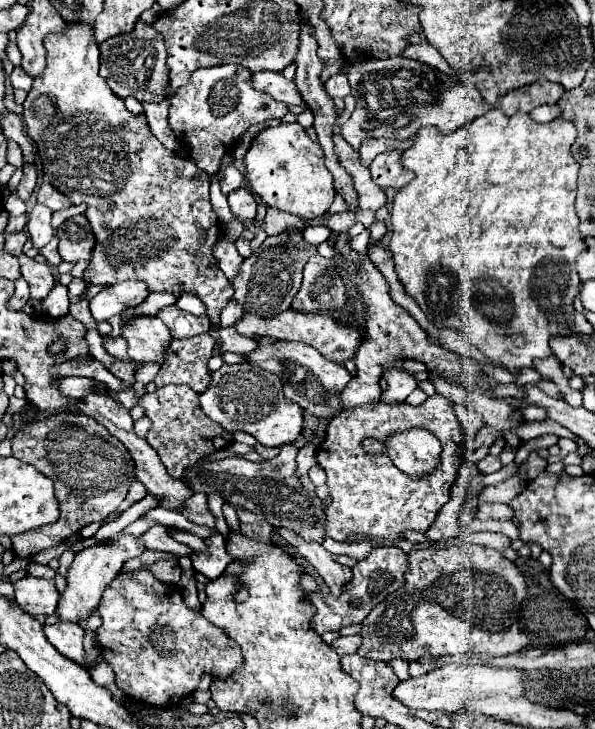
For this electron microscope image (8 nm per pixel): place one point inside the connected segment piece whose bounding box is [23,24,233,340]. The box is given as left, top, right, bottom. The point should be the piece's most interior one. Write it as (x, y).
(149, 209)

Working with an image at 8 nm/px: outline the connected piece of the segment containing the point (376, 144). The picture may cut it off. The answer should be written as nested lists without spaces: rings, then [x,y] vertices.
[[[407,138],[407,140],[367,140],[363,142],[363,146],[359,148],[359,154],[361,154],[361,162],[363,166],[369,166],[373,162],[373,158],[385,150],[391,150],[391,148],[411,148],[413,146],[413,138]]]

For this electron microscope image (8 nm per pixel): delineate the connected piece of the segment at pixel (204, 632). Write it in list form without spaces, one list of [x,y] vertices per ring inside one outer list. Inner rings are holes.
[[[147,570],[121,572],[105,590],[99,604],[99,614],[103,618],[103,624],[97,630],[97,640],[101,644],[103,662],[113,668],[117,688],[123,690],[125,696],[145,706],[175,708],[199,688],[203,674],[219,680],[229,678],[243,666],[243,654],[239,646],[235,646],[235,642],[227,638],[227,632],[219,630],[219,626],[211,626],[207,618],[203,618],[201,610],[191,610],[177,586],[159,582]]]

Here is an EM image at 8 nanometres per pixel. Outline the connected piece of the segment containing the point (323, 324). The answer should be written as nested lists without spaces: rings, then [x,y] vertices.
[[[285,310],[283,314],[277,314],[275,318],[255,318],[255,314],[243,314],[241,320],[235,322],[235,330],[239,330],[239,334],[245,336],[269,336],[273,340],[297,340],[297,342],[305,342],[313,348],[317,348],[323,356],[331,358],[333,362],[347,362],[349,358],[355,356],[357,346],[361,344],[361,334],[353,328],[341,326],[335,320],[331,320],[325,314],[301,314],[295,310]]]

